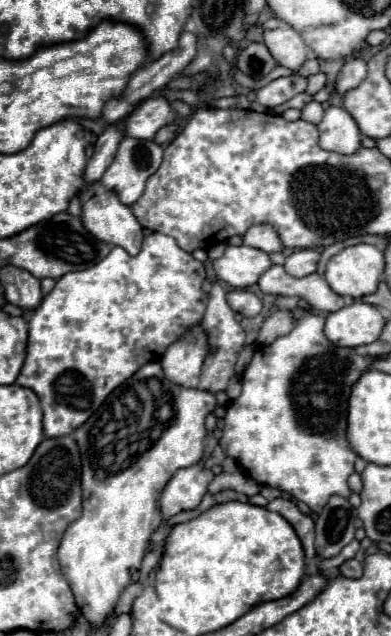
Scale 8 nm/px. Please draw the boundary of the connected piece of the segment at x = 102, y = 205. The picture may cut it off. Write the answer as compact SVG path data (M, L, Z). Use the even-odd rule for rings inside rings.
M113 192L93 196L83 204L83 226L101 242L121 246L137 256L143 242L143 228L129 206L121 204Z

